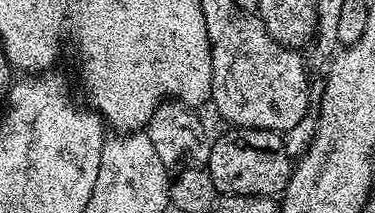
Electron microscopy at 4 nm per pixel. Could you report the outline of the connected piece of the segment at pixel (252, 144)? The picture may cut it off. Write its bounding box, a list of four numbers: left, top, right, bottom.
[206,127,294,197]

